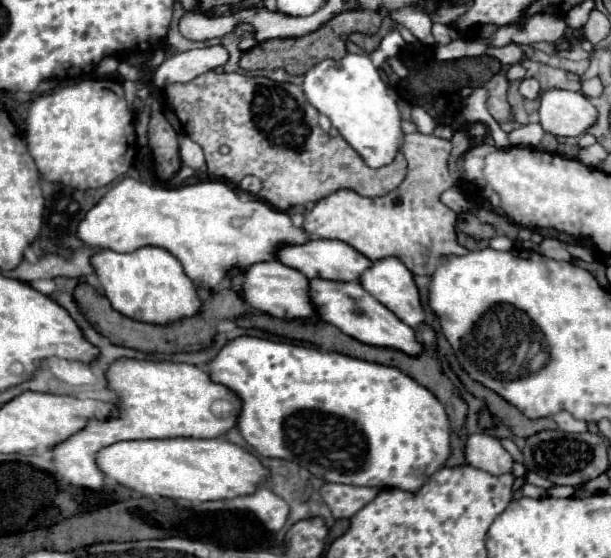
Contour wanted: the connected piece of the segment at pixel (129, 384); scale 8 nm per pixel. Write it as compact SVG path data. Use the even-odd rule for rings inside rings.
M117 360L113 362L107 372L105 372L105 378L107 378L107 388L113 390L119 400L117 400L117 418L105 418L105 420L97 420L97 418L91 418L87 422L85 428L81 428L77 434L69 436L65 442L57 444L51 452L53 452L53 464L55 464L55 470L57 470L57 476L63 480L63 482L69 482L73 486L83 486L83 488L101 488L103 486L103 472L97 468L97 462L95 462L95 454L97 450L101 450L103 446L109 446L109 444L115 444L119 440L145 440L145 438L177 438L177 436L187 436L187 438L217 438L217 436L223 436L229 428L235 426L235 418L237 414L233 416L215 416L211 412L211 404L215 402L215 398L229 398L233 400L235 404L239 404L237 396L227 390L225 386L221 384L215 384L207 372L199 370L197 366L193 364L177 364L177 362L149 362L149 360Z

